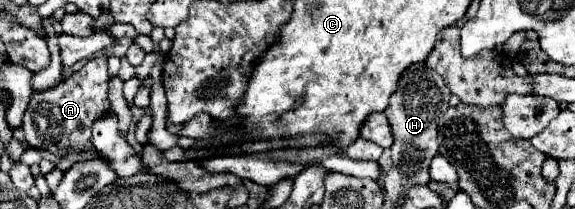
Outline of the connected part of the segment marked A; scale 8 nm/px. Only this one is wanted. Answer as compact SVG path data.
M97 56L89 60L79 72L63 80L57 88L33 94L23 118L23 132L27 142L33 148L45 150L59 158L63 158L69 150L91 150L91 124L111 112L111 102L107 98L107 82L107 56Z

